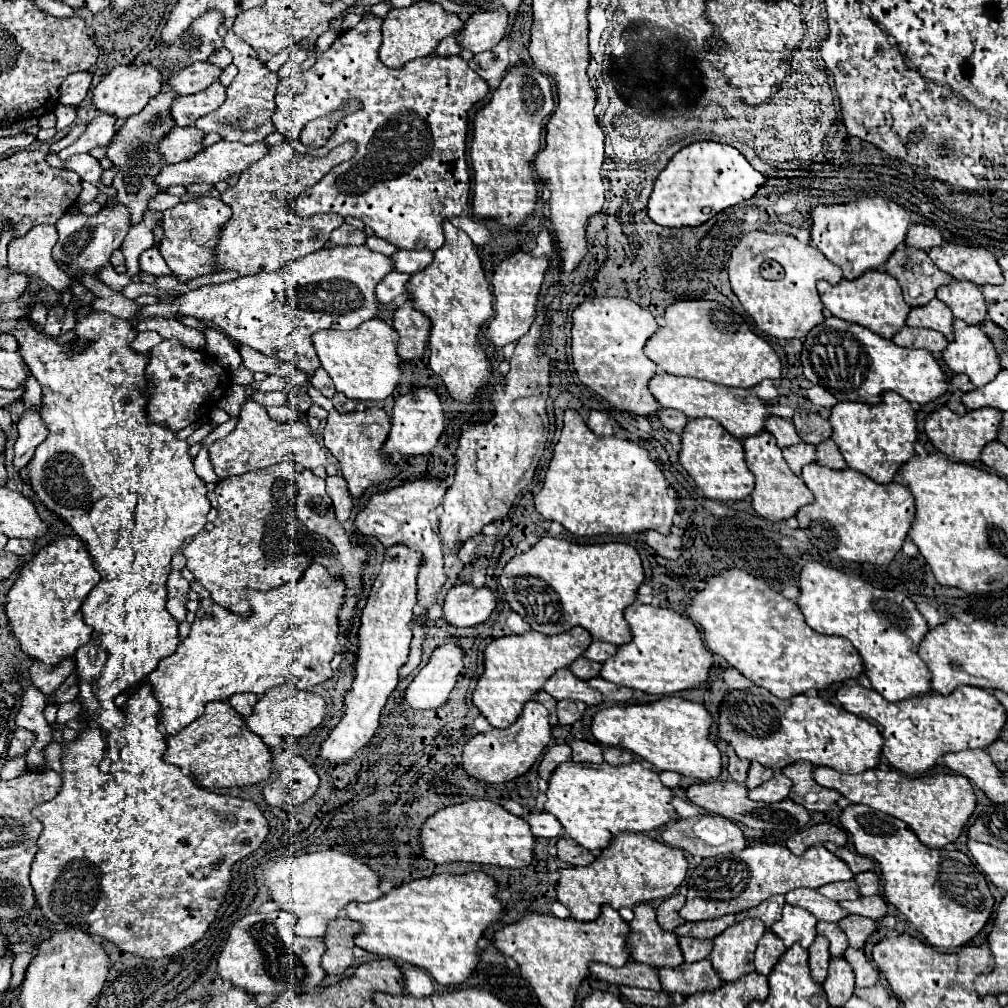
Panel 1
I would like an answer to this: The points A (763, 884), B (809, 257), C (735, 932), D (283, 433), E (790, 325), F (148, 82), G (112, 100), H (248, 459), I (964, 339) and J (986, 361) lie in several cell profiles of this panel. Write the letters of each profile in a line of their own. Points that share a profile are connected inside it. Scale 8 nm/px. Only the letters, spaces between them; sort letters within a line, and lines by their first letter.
A
B E
C
D H
F G
I J

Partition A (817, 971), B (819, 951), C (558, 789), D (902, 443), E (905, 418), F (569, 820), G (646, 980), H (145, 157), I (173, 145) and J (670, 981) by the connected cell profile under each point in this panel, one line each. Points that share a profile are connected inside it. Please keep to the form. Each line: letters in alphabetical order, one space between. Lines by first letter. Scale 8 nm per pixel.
A B
C F
D E
G
H
I
J

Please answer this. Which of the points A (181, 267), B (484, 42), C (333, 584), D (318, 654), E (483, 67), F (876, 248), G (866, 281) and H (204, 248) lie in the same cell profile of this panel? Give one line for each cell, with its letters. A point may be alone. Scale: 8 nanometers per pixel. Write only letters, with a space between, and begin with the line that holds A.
A H
B
C D
E
F
G

